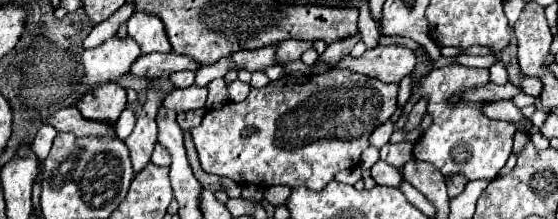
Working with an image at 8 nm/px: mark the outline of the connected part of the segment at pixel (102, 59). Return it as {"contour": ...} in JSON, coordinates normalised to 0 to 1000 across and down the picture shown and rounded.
{"contour":[[[203,160],[177,215],[156,224],[149,242],[152,388],[174,397],[231,333],[238,269],[249,269],[249,251],[253,224],[238,178],[231,178],[231,160],[220,178],[213,160]]]}

